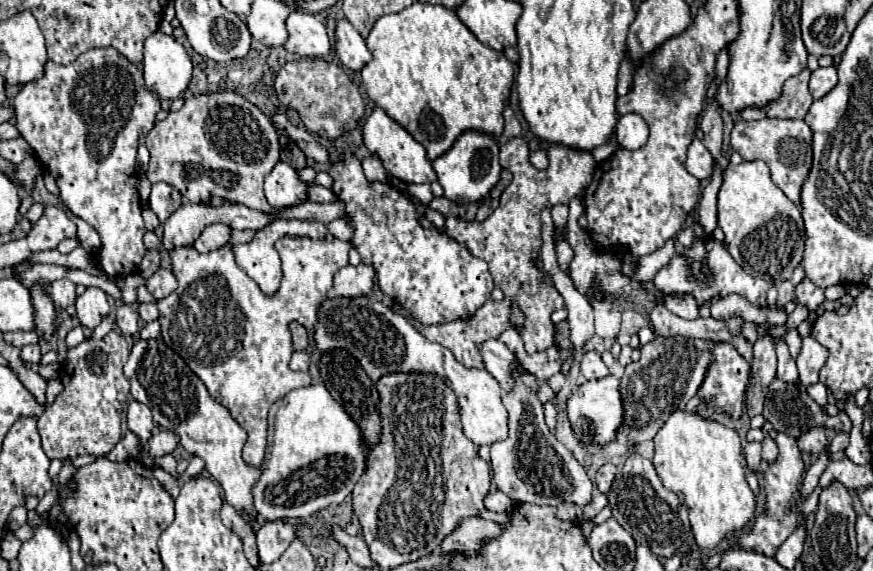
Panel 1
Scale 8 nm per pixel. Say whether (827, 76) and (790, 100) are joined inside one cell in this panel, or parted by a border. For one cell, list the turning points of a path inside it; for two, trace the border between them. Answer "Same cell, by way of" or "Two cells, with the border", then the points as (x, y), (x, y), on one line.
Two cells, with the border (812, 72), (812, 74), (810, 75), (808, 87), (814, 99)

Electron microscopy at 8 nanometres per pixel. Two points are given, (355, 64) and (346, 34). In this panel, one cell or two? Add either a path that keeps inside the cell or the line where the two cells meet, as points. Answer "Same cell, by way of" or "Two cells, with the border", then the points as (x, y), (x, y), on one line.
Same cell, by way of (356, 46)

